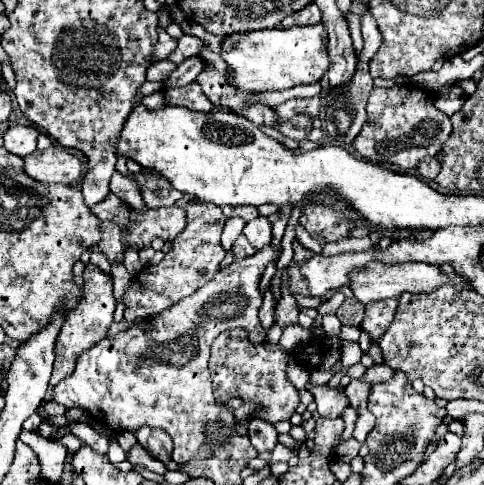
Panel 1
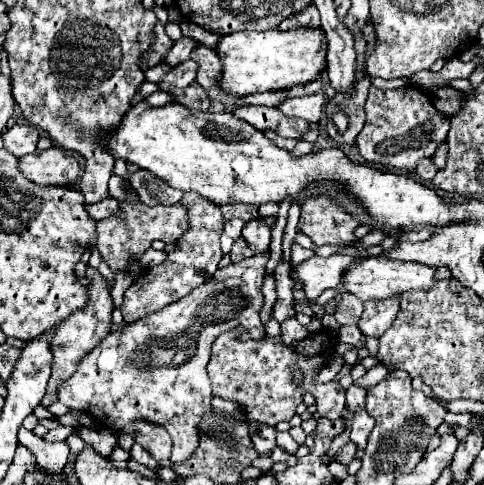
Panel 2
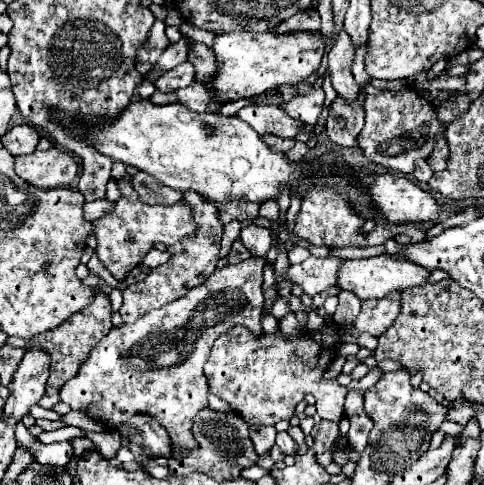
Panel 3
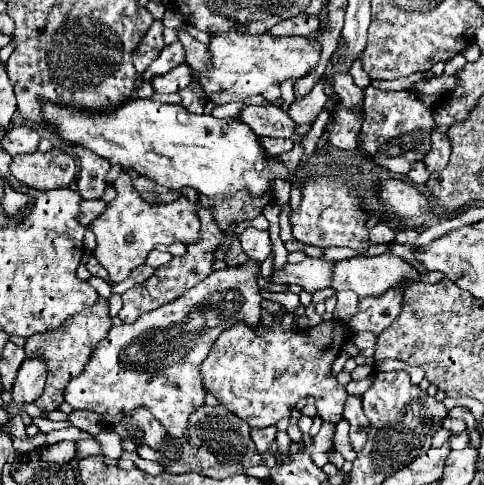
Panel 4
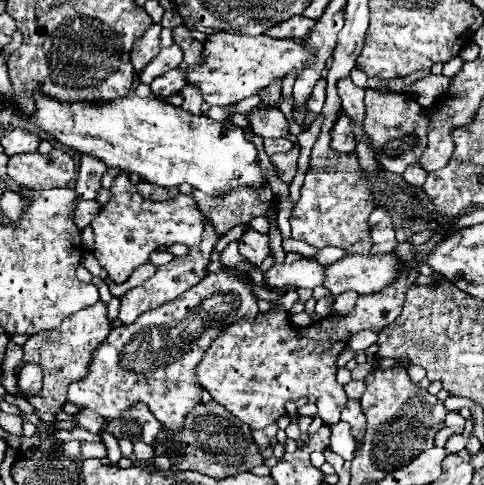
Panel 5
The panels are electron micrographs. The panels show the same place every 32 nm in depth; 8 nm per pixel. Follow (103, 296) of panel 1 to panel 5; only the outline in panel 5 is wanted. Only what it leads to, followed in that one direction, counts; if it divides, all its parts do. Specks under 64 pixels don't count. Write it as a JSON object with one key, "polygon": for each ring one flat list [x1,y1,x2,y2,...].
{"polygon":[[98,300,94,306,84,308,84,310,76,312,76,314,68,316,58,328,48,330,48,332,40,332,40,334,30,336,26,340,26,344,24,344,24,360,20,362,16,372,26,362,40,362,42,364,42,368,44,368,44,388,28,402,34,404,34,408,38,410,38,416,44,422,52,422,54,414,62,410,62,404,66,402,68,384,86,374,86,368,88,368,88,364,92,360,92,352,108,336,110,328,112,328,112,324,108,320,106,304,102,300]]}

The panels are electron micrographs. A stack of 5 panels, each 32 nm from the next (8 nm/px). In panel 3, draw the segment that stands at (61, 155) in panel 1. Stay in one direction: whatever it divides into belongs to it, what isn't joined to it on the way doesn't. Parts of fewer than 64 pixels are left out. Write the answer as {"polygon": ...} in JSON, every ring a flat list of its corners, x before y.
{"polygon":[[58,146,16,156,16,174,38,188,68,188,78,178,78,162,70,152]]}

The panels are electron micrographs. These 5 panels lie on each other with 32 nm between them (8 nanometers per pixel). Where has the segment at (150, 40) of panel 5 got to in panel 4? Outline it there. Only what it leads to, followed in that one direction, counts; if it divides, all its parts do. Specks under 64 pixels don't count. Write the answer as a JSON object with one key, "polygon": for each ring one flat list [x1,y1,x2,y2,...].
{"polygon":[[156,20,152,24,152,28,148,30,148,34,144,36,144,40,140,42,140,46,134,52,134,68,138,70,138,74,144,74,144,70,148,70,148,64,152,60,156,60,156,56,160,56,162,48,164,48,164,24,160,20]]}

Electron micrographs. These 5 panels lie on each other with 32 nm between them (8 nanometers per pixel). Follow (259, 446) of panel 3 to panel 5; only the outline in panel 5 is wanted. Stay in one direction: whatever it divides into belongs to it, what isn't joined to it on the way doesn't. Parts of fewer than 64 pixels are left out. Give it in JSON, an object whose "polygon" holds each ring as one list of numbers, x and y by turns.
{"polygon":[[272,424,272,426,266,426,262,430,252,430,252,436,254,436,254,442,258,444,260,452,264,452,272,442,274,442,274,436,276,436,278,428]]}

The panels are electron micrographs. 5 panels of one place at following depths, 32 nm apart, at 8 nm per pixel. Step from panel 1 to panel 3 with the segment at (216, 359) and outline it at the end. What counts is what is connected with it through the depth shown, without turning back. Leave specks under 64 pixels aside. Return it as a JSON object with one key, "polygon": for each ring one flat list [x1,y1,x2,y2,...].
{"polygon":[[236,326,228,332,224,332,214,344,210,358,204,366,204,374,208,376,210,390,212,394,220,396,226,400,248,424,264,424,264,426,274,426,280,420,290,420,294,416,294,410,298,402,306,396,312,394,316,398,316,408,318,416,326,420,338,422,344,414,344,398,346,398,346,388,340,386,336,380,322,380,320,374,330,366,332,358,338,354,338,344,340,344,340,328,338,326,322,326,314,332,306,332,302,338,292,338,284,340,284,336,278,334,262,334,260,338,252,336,248,328]]}

